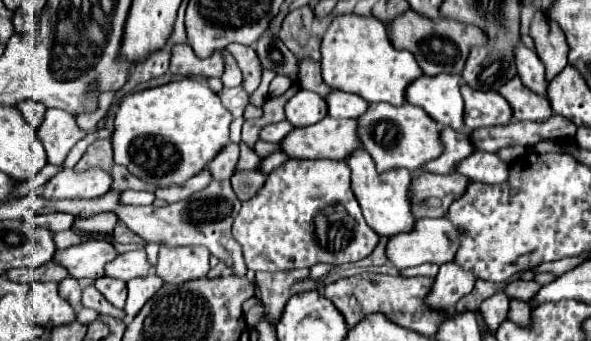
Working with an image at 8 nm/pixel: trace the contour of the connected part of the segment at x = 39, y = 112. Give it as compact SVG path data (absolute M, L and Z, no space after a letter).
M23 101L17 105L25 117L25 121L37 131L37 127L41 127L43 117L45 117L45 105L37 103L37 101Z

